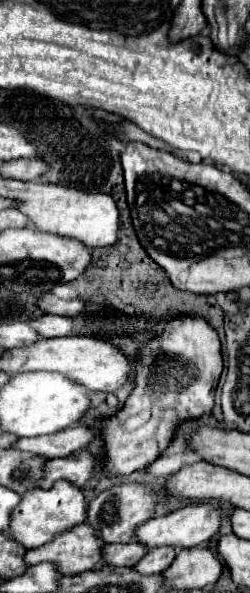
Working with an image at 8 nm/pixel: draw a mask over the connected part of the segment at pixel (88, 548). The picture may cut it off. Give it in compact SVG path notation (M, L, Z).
M80 523L70 531L54 535L54 539L42 547L26 551L26 563L38 565L50 561L62 575L78 575L84 571L98 569L102 563L100 549L104 541L96 537L88 523Z

